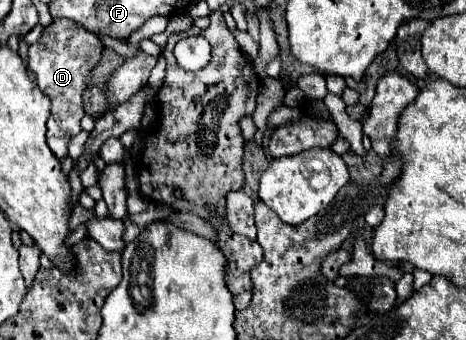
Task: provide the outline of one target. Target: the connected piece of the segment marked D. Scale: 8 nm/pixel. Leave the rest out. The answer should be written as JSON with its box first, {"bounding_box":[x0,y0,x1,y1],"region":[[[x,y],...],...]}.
{"bounding_box":[28,18,104,158],"region":[[[58,18],[50,26],[46,26],[42,30],[42,36],[28,50],[28,68],[36,74],[36,84],[52,100],[46,142],[56,158],[64,158],[68,154],[70,138],[82,130],[80,128],[80,120],[84,116],[82,92],[86,88],[90,68],[94,68],[100,62],[102,50],[104,46],[98,40],[98,36],[66,18]]]}

